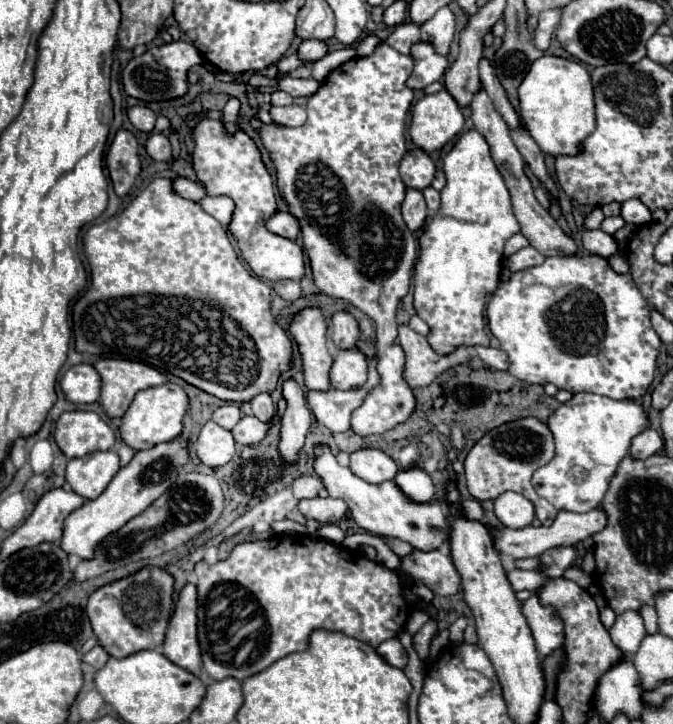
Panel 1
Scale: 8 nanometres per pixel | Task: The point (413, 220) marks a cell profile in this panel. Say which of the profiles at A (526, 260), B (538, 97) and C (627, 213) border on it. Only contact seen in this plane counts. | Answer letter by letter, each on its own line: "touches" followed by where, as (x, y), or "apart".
A: apart
B: apart
C: apart

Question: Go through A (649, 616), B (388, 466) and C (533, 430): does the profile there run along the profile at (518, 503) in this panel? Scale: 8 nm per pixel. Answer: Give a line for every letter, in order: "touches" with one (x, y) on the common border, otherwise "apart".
A: apart
B: apart
C: touches (519, 494)

